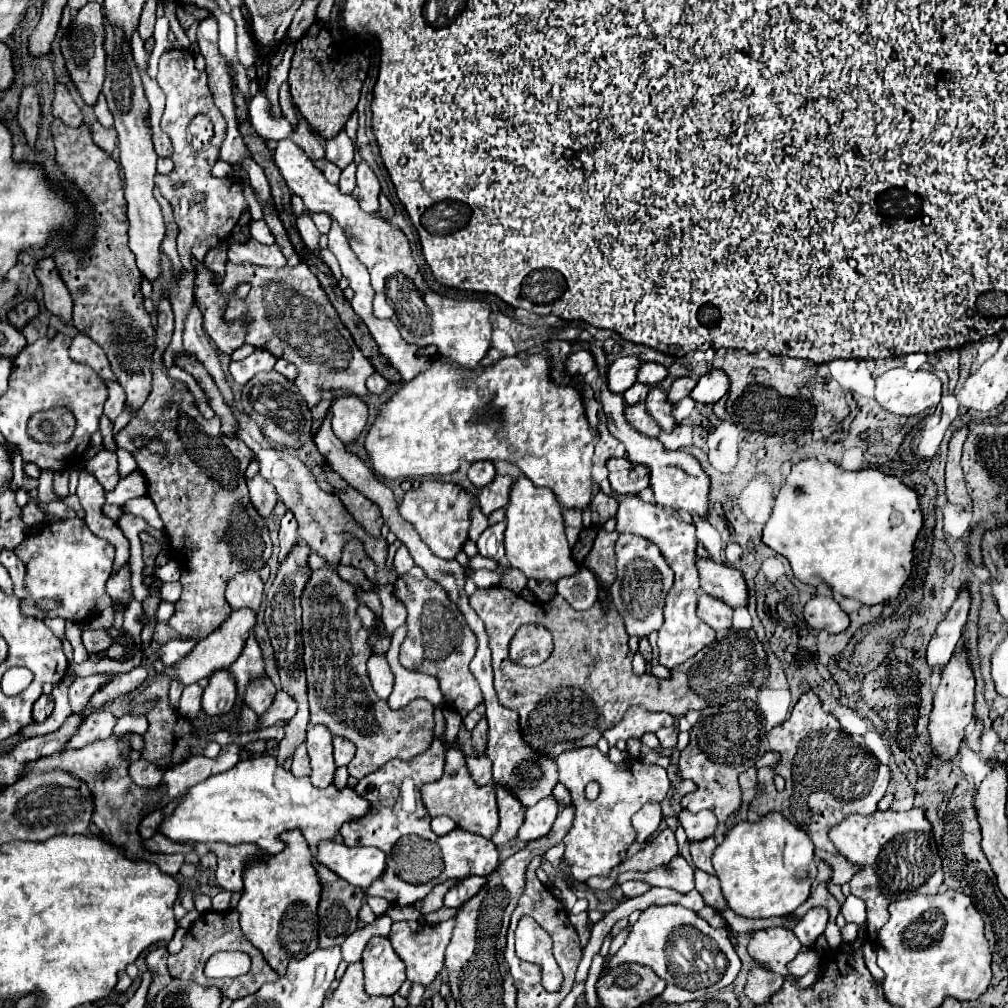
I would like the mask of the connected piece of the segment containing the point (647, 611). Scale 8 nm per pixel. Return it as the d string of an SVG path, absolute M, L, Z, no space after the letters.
M619 534L617 540L617 580L611 586L613 602L625 618L629 636L647 638L653 630L661 628L665 596L673 584L673 570L667 566L661 550L639 534Z

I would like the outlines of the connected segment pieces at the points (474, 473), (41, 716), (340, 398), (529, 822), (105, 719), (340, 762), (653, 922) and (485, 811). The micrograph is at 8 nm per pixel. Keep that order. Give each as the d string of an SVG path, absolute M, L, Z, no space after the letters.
M485 460L485 462L475 462L475 464L471 464L471 468L469 468L467 476L469 476L469 480L471 480L477 488L487 486L487 484L489 484L489 482L493 482L493 478L495 478L493 462Z
M41 694L39 700L33 706L33 718L35 722L45 722L53 712L53 698L47 694Z
M339 392L331 404L331 426L343 442L353 442L367 424L365 402L349 392Z
M553 796L537 802L535 806L527 808L525 822L517 832L517 840L521 840L523 844L529 844L537 838L547 836L555 818L557 818L557 802Z
M109 710L99 712L99 714L91 714L91 716L81 724L81 728L77 730L77 734L73 734L73 736L67 740L65 748L67 748L67 750L71 750L71 748L83 748L83 746L87 746L87 744L91 744L91 742L109 738L115 722L117 722L117 720L115 720L115 716L113 716Z
M333 738L333 758L337 766L347 766L355 756L355 746L353 742L345 740L345 738Z
M649 906L631 926L627 942L611 958L609 968L621 962L637 962L649 966L659 978L667 982L663 992L665 1004L683 1004L709 996L729 986L741 968L741 960L729 940L727 930L711 928L693 910L683 906Z
M457 748L447 750L445 772L443 772L441 780L437 780L433 784L425 784L421 788L421 798L433 818L445 814L445 816L453 818L459 828L479 834L479 836L485 836L485 838L489 838L489 834L493 834L493 830L497 830L499 816L497 816L497 802L495 802L495 786L493 784L477 786L469 768L467 768L463 752Z

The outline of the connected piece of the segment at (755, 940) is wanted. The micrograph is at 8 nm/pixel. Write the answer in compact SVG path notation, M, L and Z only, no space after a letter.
M767 928L751 936L747 950L755 962L785 976L787 964L801 950L801 942L797 942L797 936L787 928Z

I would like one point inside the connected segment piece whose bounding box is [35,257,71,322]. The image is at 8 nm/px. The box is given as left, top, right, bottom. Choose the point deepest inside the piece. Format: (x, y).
(57, 297)

